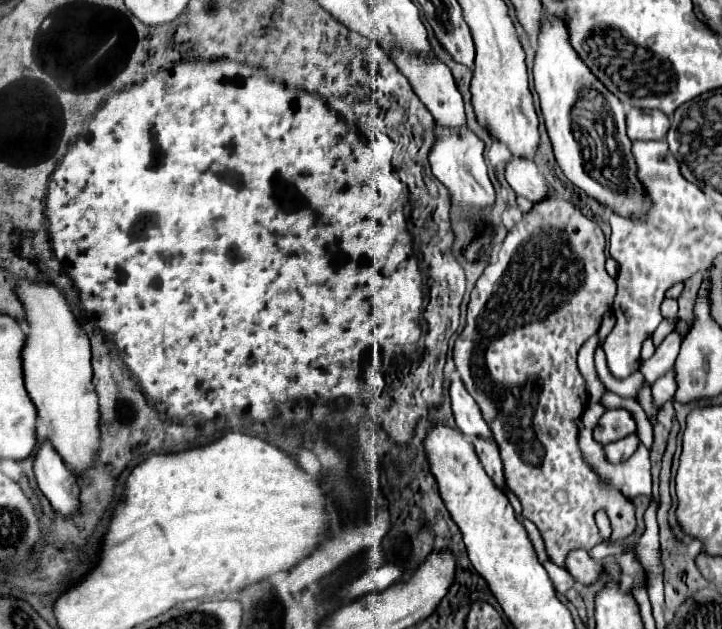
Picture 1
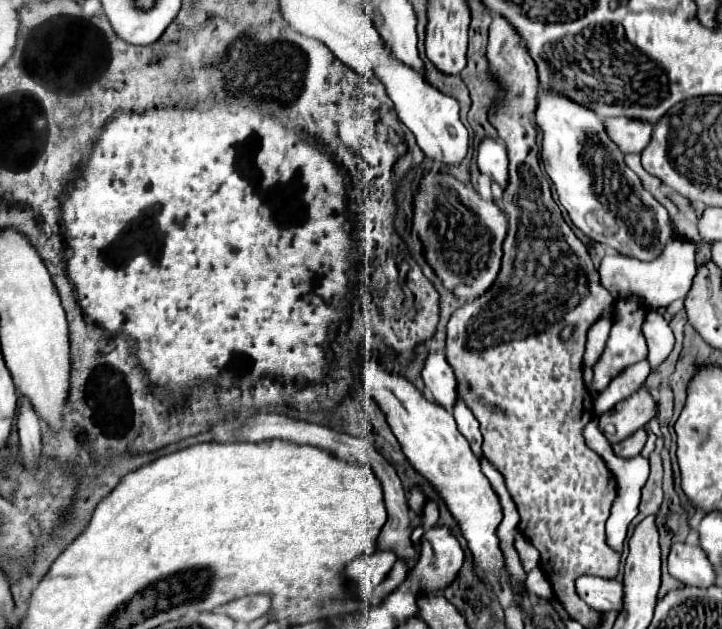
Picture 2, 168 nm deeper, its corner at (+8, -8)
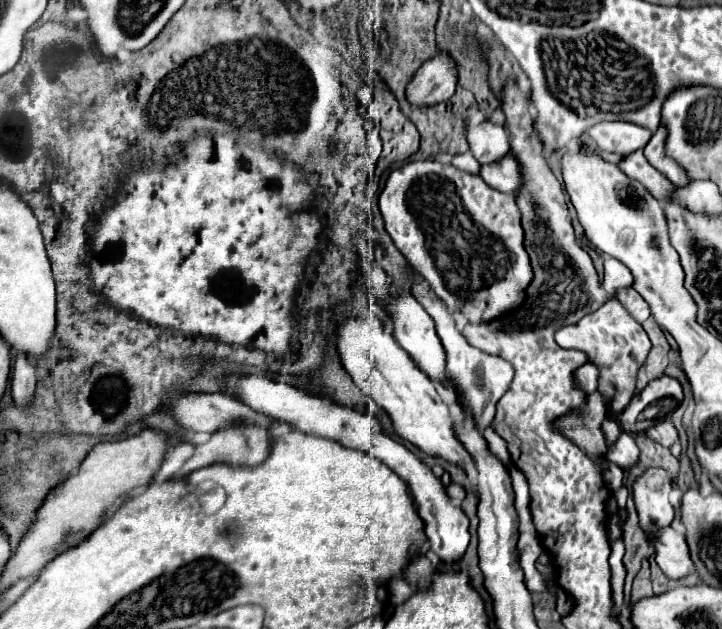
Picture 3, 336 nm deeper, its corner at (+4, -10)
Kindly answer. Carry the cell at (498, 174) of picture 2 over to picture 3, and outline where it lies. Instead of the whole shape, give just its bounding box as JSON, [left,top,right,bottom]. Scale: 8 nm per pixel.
[468,120,510,166]

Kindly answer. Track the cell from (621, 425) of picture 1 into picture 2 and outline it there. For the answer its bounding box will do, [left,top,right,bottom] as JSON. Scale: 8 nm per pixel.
[612,388,658,438]

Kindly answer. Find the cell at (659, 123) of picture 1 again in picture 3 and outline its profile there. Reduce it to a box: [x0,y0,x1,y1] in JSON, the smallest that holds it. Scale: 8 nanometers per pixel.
[588,122,652,156]

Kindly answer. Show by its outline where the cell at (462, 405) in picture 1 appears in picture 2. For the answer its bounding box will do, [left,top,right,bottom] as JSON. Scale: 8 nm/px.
[422,352,456,410]

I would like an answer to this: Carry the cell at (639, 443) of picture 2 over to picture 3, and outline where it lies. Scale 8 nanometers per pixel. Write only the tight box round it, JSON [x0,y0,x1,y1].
[646,420,678,446]

